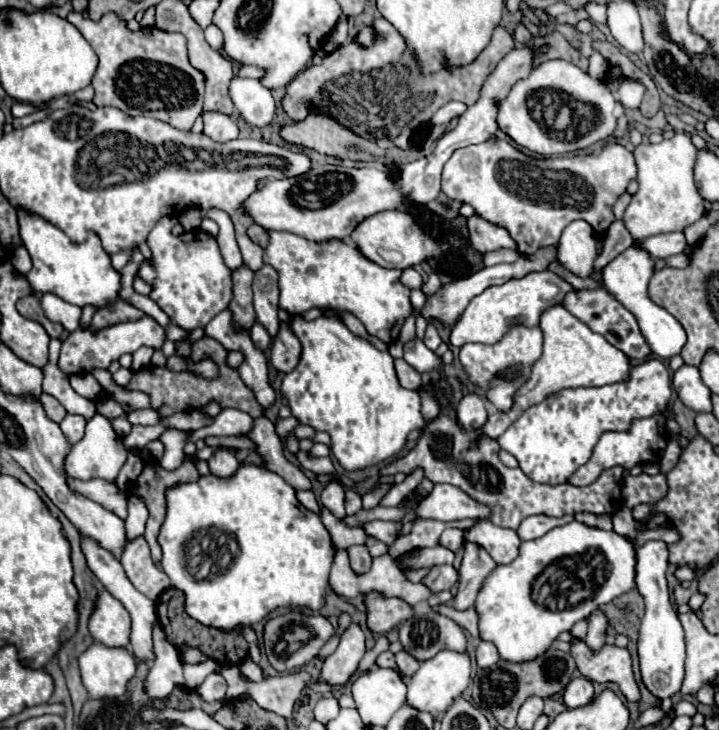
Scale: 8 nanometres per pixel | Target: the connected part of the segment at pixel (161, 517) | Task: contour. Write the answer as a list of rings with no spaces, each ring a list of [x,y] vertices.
[[[183,461],[181,469],[175,469],[175,471],[165,471],[165,469],[161,469],[159,463],[147,463],[143,473],[139,475],[139,479],[135,481],[133,493],[143,497],[149,507],[145,539],[151,547],[151,557],[155,563],[161,561],[161,547],[157,543],[157,535],[159,535],[159,529],[161,529],[161,525],[165,521],[165,513],[167,513],[165,491],[173,485],[191,483],[197,479],[199,479],[199,473],[197,473],[195,465],[189,461]]]

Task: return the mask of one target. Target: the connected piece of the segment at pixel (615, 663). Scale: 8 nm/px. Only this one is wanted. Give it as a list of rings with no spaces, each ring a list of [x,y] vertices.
[[[579,621],[571,629],[571,633],[579,639],[571,647],[571,655],[581,675],[595,683],[615,683],[627,701],[639,703],[641,693],[633,677],[629,651],[615,645],[605,645],[599,655],[591,655],[591,651],[587,651],[587,645],[583,643],[583,635],[587,633],[587,621]]]

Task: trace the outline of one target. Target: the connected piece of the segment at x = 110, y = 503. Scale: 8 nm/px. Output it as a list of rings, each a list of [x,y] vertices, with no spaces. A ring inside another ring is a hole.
[[[67,477],[67,485],[83,497],[103,505],[107,511],[119,515],[121,519],[127,517],[127,495],[119,493],[115,483],[103,483],[103,479],[91,479],[91,483],[83,483],[79,479]]]

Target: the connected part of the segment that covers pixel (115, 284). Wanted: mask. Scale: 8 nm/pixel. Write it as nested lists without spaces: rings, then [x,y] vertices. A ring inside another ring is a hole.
[[[19,209],[17,215],[19,215],[19,233],[23,245],[33,259],[33,269],[25,275],[31,289],[39,293],[55,293],[77,307],[93,305],[101,309],[121,299],[119,297],[121,273],[111,265],[111,257],[103,249],[101,239],[97,237],[95,231],[91,231],[89,237],[77,245],[71,243],[67,235],[63,235],[63,231],[59,231],[55,225],[47,223],[45,219],[39,219],[37,215],[31,215],[23,209]]]

